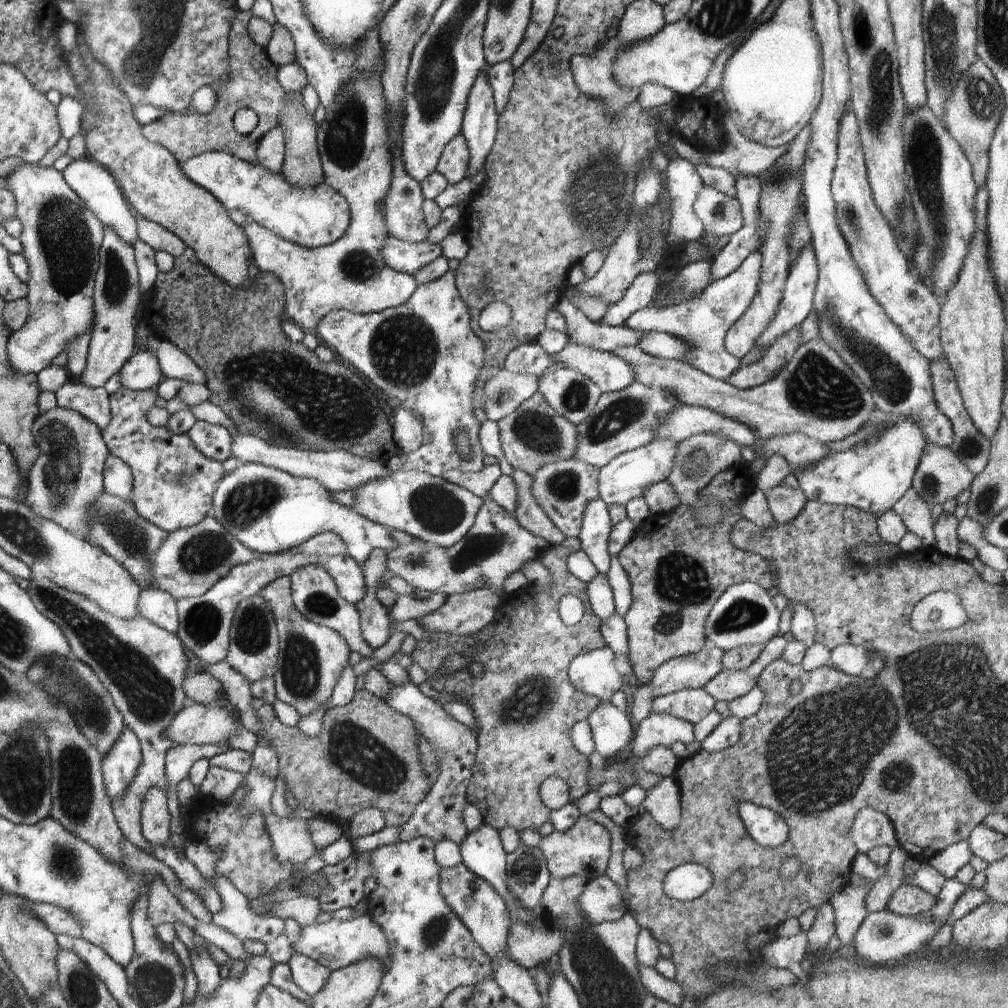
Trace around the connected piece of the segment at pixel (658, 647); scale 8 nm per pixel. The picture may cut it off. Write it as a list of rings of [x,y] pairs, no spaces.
[[[738,465],[727,468],[716,474],[703,489],[706,497],[720,500],[727,513],[718,526],[700,526],[698,518],[680,505],[668,514],[657,514],[643,520],[618,554],[631,584],[632,604],[624,622],[628,658],[636,683],[648,684],[656,669],[667,660],[693,655],[708,645],[706,618],[729,586],[750,581],[770,590],[777,584],[766,559],[757,553],[736,549],[730,542],[734,524],[743,520],[740,500],[753,490],[750,471],[750,468]]]

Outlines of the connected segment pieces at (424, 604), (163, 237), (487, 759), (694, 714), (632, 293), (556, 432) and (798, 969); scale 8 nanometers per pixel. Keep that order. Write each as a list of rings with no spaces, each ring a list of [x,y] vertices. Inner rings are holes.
[[[432,594],[428,597],[411,598],[400,595],[390,612],[392,618],[398,621],[422,618],[422,616],[437,610],[446,601],[445,594]]]
[[[133,212],[133,216],[136,220],[139,239],[148,244],[150,248],[155,251],[167,252],[174,258],[180,258],[184,254],[187,246],[173,232],[136,212]]]
[[[564,537],[558,546],[551,546],[550,550],[546,550],[540,560],[552,574],[548,588],[538,590],[530,585],[514,594],[507,595],[504,602],[499,605],[492,624],[484,626],[480,632],[468,638],[423,630],[426,636],[424,644],[428,648],[422,646],[422,650],[414,649],[412,652],[414,662],[428,674],[428,684],[439,694],[466,696],[464,704],[470,707],[474,716],[477,717],[478,727],[476,731],[473,731],[476,732],[477,753],[467,788],[467,802],[476,805],[482,813],[482,820],[485,824],[492,826],[498,832],[506,828],[506,824],[510,824],[522,836],[528,828],[539,830],[542,824],[548,822],[551,809],[540,798],[540,786],[544,784],[544,780],[552,776],[558,776],[566,782],[572,804],[576,804],[576,800],[580,800],[591,791],[586,776],[592,764],[586,756],[576,750],[576,746],[570,740],[570,728],[576,722],[590,716],[590,712],[598,708],[601,700],[588,696],[582,691],[574,690],[574,686],[568,680],[566,670],[572,659],[578,655],[604,648],[607,644],[600,634],[600,618],[592,610],[588,594],[586,594],[588,583],[576,578],[567,567],[568,557],[580,549],[581,544],[578,537]],[[564,594],[574,594],[584,604],[584,618],[572,626],[564,624],[558,612],[558,604]],[[452,654],[462,654],[466,656],[468,662],[480,663],[485,667],[484,672],[477,678],[470,674],[469,669],[460,668],[450,678],[434,676],[434,669],[440,670],[446,656],[452,656]]]
[[[705,688],[682,689],[669,695],[664,695],[654,699],[652,711],[658,714],[672,714],[676,718],[681,718],[698,724],[702,717],[710,714],[715,708],[715,698],[705,691]]]
[[[654,271],[638,275],[624,294],[624,298],[606,311],[601,323],[608,326],[622,326],[631,314],[651,305],[659,284]]]
[[[537,392],[519,406],[510,416],[497,422],[500,430],[501,447],[506,460],[514,470],[522,470],[533,477],[544,464],[572,460],[578,452],[576,425],[559,415]]]
[[[800,932],[791,937],[778,937],[762,948],[762,960],[771,967],[786,969],[794,973],[798,980],[806,980],[802,959],[807,954],[807,937]]]

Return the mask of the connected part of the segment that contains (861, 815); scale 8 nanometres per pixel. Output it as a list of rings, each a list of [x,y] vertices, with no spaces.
[[[872,807],[858,812],[852,825],[851,836],[857,852],[865,855],[876,846],[888,846],[892,849],[897,845],[891,820]]]

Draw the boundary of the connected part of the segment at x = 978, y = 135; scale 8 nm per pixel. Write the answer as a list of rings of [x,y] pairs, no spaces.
[[[977,58],[976,62],[960,76],[956,86],[952,88],[952,94],[944,104],[944,122],[950,136],[960,144],[964,156],[970,161],[977,190],[984,188],[987,182],[988,153],[994,138],[994,130],[998,128],[998,122],[1002,116],[1004,103],[1003,90],[994,78],[994,74],[985,62]]]

